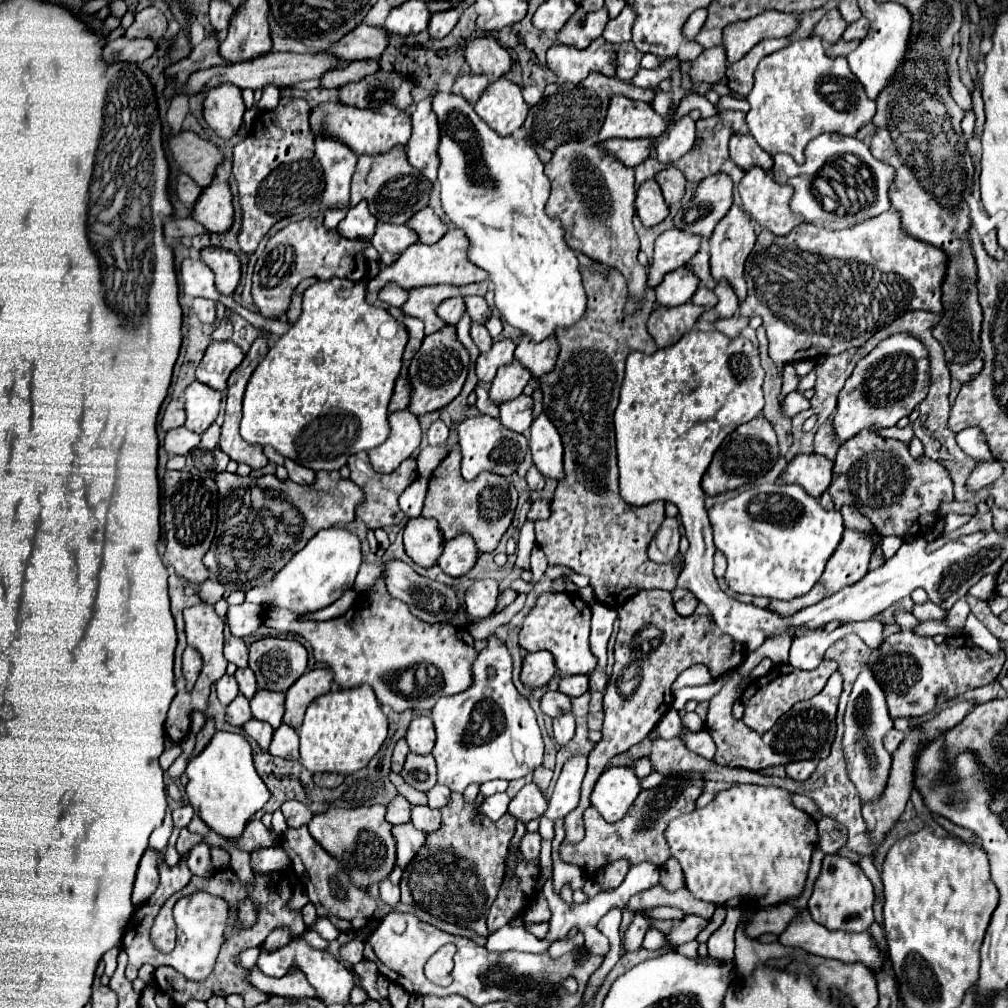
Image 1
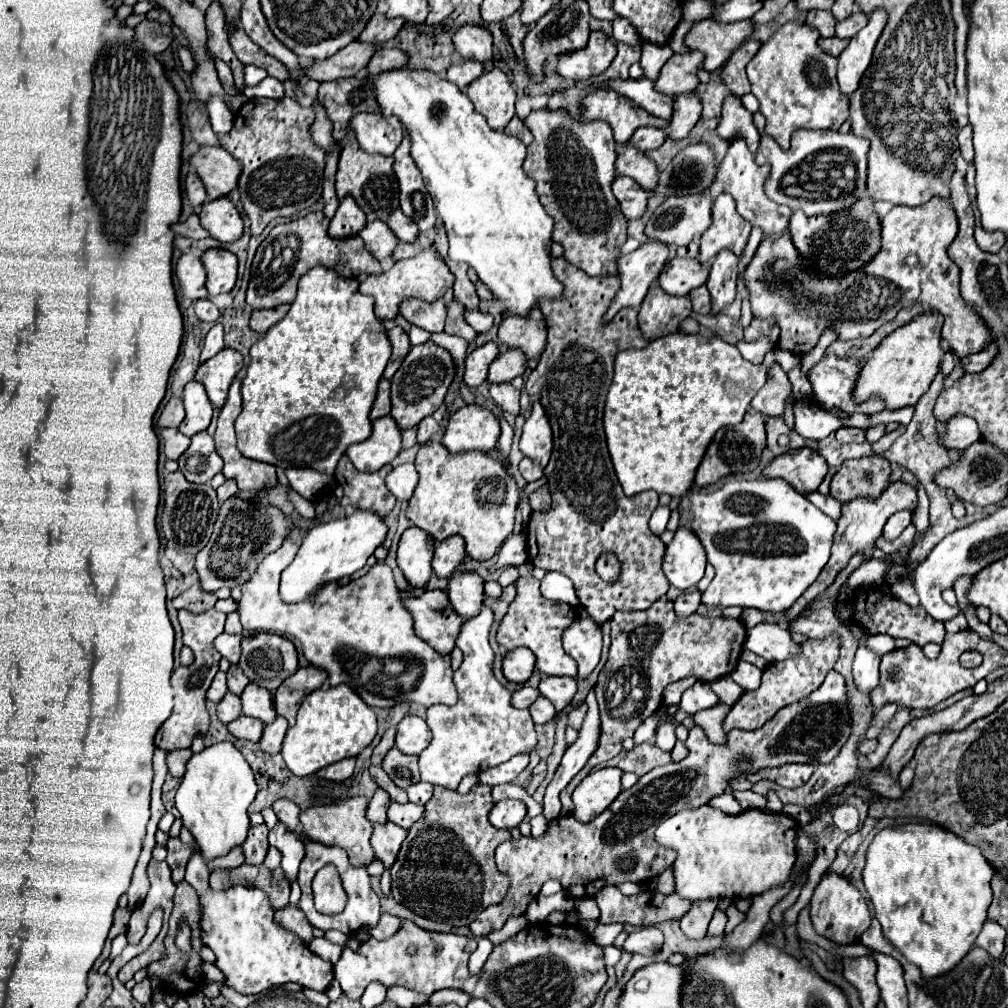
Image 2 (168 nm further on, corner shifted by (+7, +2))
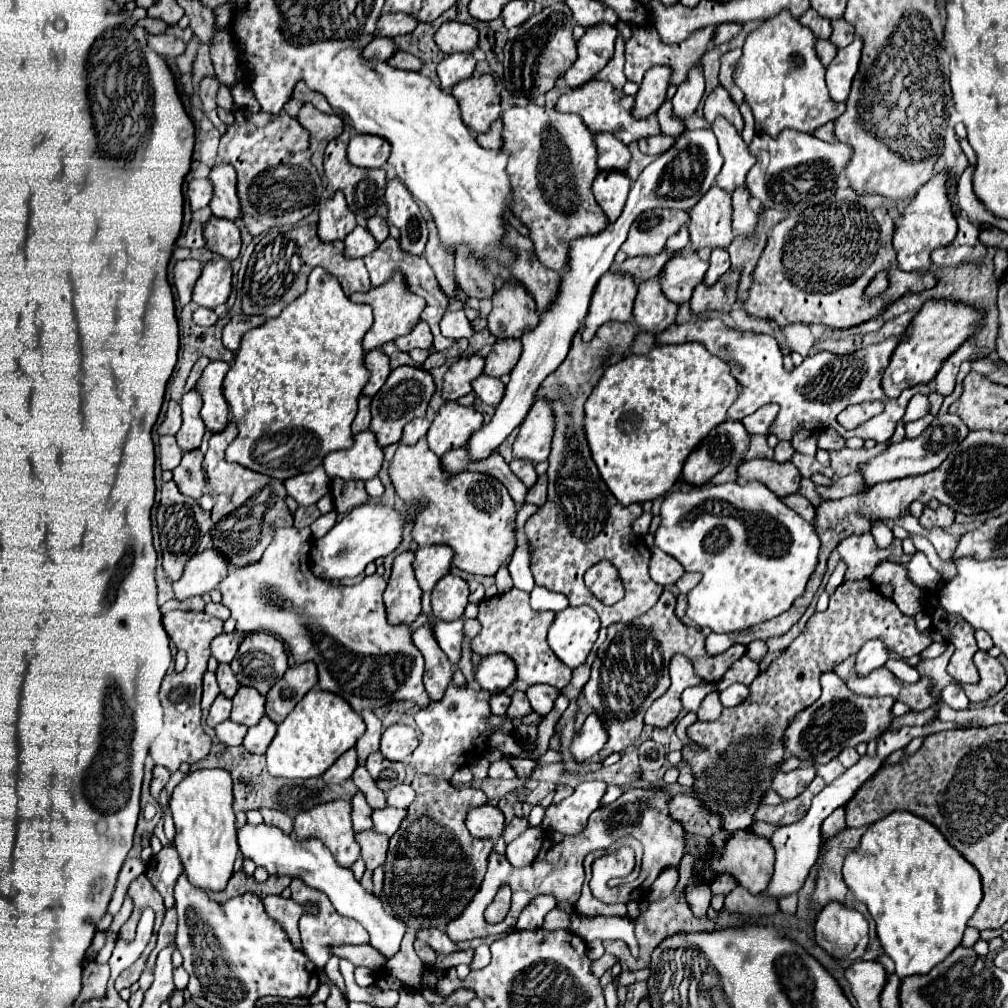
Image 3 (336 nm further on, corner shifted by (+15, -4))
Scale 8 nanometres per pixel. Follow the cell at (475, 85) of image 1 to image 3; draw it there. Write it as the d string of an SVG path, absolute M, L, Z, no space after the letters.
M472 53L446 55L436 69L440 79L440 89L452 89L454 83L468 79L474 71L474 65L476 65L476 59L472 57Z

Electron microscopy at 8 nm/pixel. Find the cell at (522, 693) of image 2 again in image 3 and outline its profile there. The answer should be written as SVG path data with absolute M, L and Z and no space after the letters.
M504 693L492 695L490 701L488 701L488 705L490 705L490 711L492 711L494 715L504 715L506 709L508 709L508 695L504 695Z

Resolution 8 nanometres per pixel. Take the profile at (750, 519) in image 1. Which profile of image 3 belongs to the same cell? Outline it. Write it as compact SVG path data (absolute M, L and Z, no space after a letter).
M732 481L732 483L722 483L722 485L700 485L700 487L694 487L690 491L672 491L666 495L664 503L662 503L662 509L660 509L660 527L658 531L654 533L654 545L660 547L664 553L672 555L676 561L680 561L680 565L686 569L686 571L698 571L702 575L700 583L688 593L688 611L686 615L698 623L700 627L708 625L714 633L734 633L734 631L744 631L744 629L750 629L758 623L764 623L764 621L770 621L774 617L778 617L780 613L788 611L792 607L792 603L804 593L804 587L806 587L806 581L810 579L814 567L816 567L816 561L818 561L818 551L820 551L820 539L816 537L816 531L812 527L812 523L804 521L798 513L794 513L792 509L788 509L766 485L760 485L758 481L744 481L744 483L738 483L738 481Z

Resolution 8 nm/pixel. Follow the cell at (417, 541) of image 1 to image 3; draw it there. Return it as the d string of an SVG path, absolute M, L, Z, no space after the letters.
M412 551L396 557L388 587L384 591L386 619L390 625L412 625L420 615L422 589L414 577Z

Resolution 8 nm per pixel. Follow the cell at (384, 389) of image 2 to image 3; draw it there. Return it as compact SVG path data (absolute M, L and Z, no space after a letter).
M362 395L358 399L358 415L356 419L352 421L352 433L360 433L360 431L366 431L368 425L370 425L370 397Z

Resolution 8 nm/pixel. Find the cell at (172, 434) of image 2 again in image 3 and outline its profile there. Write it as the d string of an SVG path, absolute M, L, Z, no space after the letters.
M172 435L160 437L160 465L162 465L162 469L166 471L166 469L178 467L180 459L182 459L182 451L180 451L176 439Z

